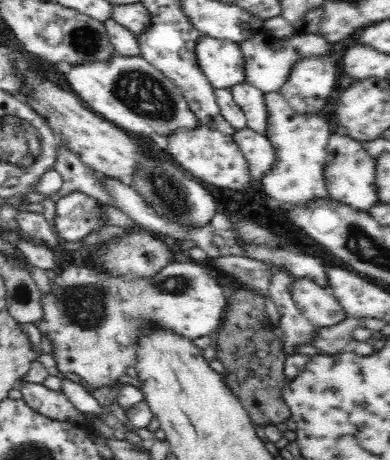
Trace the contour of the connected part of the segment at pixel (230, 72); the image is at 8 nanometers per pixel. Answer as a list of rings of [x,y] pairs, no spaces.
[[[205,35],[198,39],[196,54],[215,88],[232,88],[246,82],[246,56],[239,43]]]

